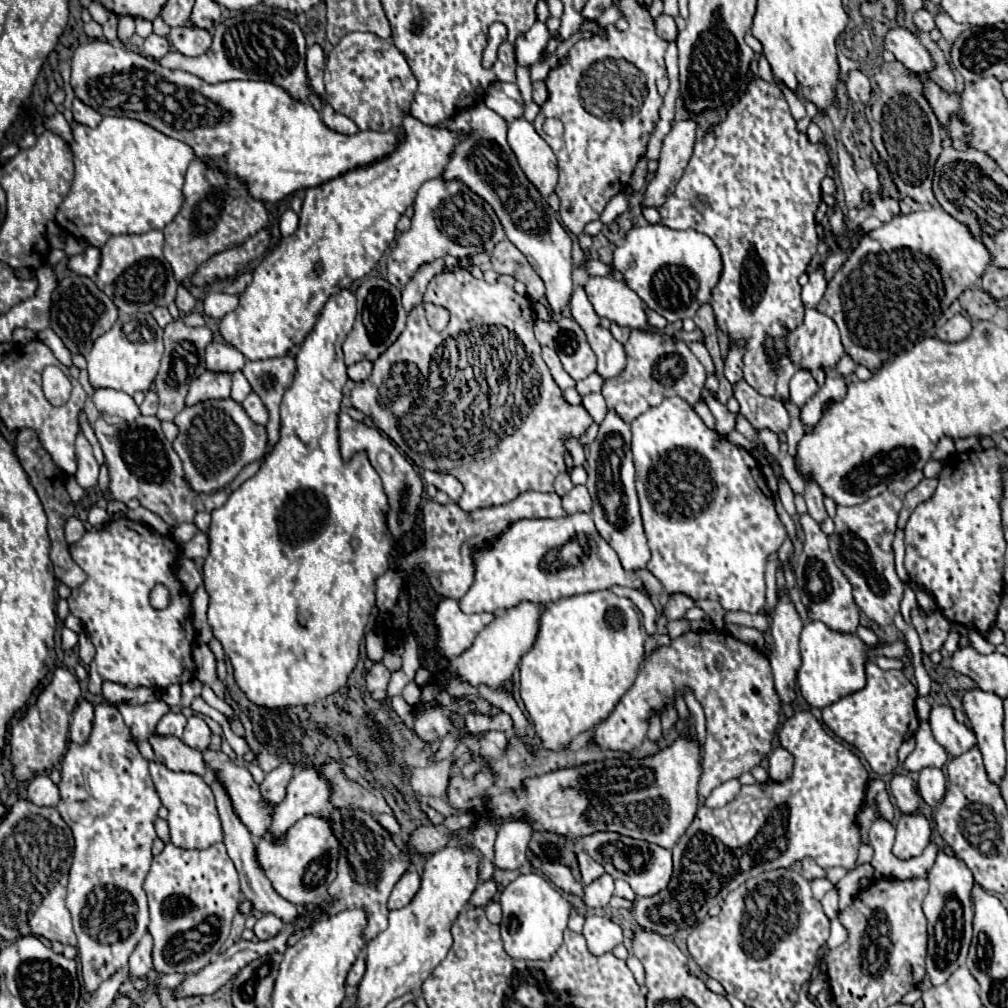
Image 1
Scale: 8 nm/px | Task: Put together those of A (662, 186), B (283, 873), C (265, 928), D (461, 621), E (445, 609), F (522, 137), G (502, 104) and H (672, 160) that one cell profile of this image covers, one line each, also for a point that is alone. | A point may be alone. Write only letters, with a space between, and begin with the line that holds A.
A H
B
C
D E
F
G

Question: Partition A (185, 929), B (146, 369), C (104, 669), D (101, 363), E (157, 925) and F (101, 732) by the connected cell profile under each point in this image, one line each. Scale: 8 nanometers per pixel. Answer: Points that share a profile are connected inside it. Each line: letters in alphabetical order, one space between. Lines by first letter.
A E
B D
C
F

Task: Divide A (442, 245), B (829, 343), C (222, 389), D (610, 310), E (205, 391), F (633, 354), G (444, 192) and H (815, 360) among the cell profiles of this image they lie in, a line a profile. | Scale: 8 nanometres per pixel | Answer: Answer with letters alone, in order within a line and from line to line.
A G
B H
C E
D
F

